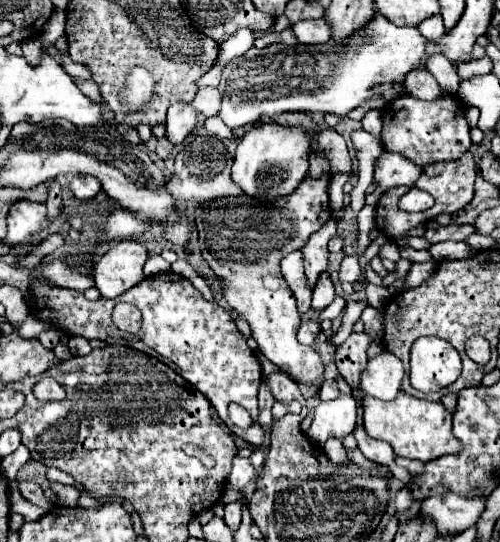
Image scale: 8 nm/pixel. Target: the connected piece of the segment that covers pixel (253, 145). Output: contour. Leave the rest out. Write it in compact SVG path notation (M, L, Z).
M259 123L251 127L237 145L233 163L233 181L251 197L277 199L291 195L307 175L311 139L303 127L285 127L275 123Z

